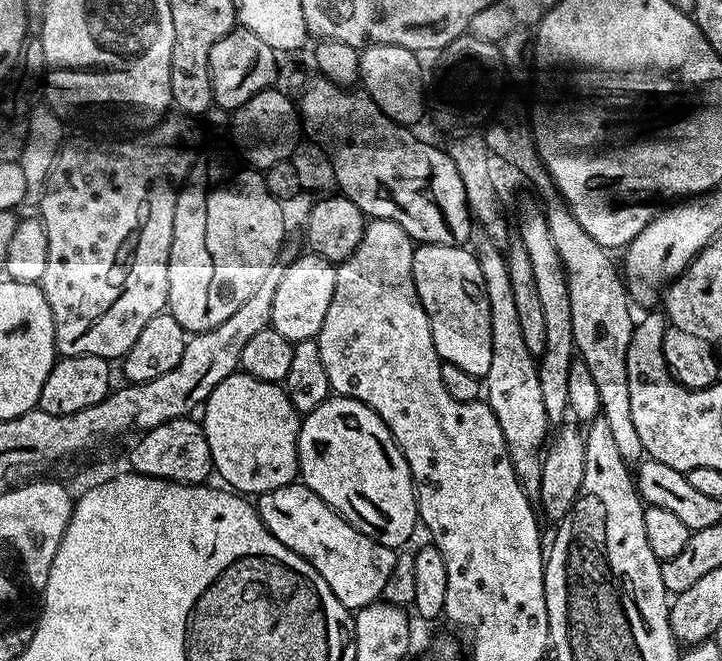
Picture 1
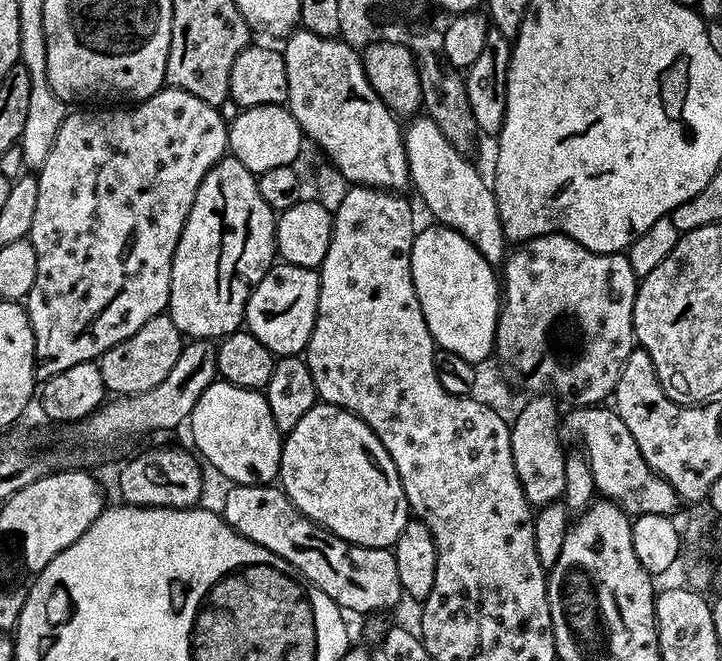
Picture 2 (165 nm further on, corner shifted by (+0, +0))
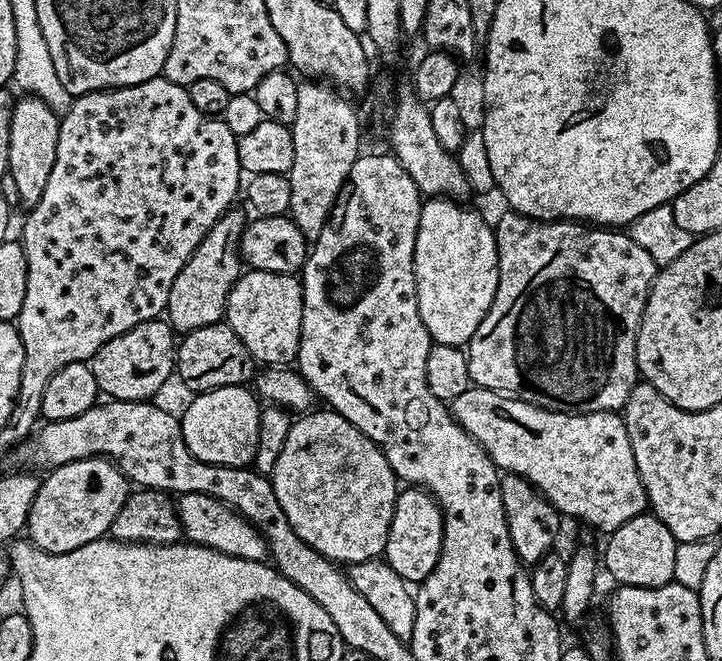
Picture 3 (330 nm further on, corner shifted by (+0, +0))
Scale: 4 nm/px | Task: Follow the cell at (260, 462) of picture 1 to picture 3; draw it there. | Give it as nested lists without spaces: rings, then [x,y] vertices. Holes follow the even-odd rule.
[[[235,384],[193,395],[191,399],[188,409],[180,416],[182,434],[190,454],[211,464],[225,464],[235,468],[251,465],[256,458],[262,407],[255,391],[243,384]]]

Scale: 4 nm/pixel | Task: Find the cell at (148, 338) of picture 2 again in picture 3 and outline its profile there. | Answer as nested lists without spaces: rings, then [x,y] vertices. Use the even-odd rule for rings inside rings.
[[[157,318],[155,320],[147,320],[138,326],[134,326],[130,330],[126,330],[122,334],[118,334],[118,338],[110,338],[110,342],[106,342],[99,348],[91,358],[92,373],[98,382],[101,393],[105,397],[114,400],[147,400],[151,401],[152,396],[168,379],[173,379],[176,371],[176,349],[178,347],[177,333],[173,332],[172,325],[167,319]]]

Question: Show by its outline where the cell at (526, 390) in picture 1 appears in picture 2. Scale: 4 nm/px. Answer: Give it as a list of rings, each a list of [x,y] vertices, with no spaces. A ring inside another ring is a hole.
[[[413,119],[413,124],[403,129],[411,187],[416,187],[421,202],[436,219],[433,221],[462,234],[462,238],[471,242],[488,264],[503,265],[510,244],[504,239],[504,227],[498,214],[493,185],[480,177],[479,170],[468,161],[465,153],[446,142],[446,134],[442,134],[432,120],[418,119]]]

